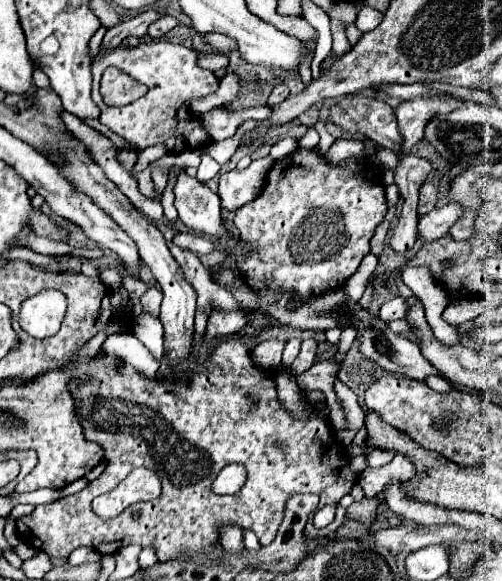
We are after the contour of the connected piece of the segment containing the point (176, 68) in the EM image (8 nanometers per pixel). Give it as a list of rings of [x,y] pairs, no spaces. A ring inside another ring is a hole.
[[[165,39],[161,41],[147,41],[139,43],[133,49],[117,47],[111,55],[101,57],[93,61],[93,101],[101,109],[99,121],[107,125],[113,133],[121,135],[123,139],[137,143],[139,149],[145,149],[149,145],[163,143],[169,153],[183,153],[183,151],[195,151],[211,143],[209,129],[199,113],[191,109],[193,99],[203,99],[207,95],[213,95],[219,89],[219,79],[213,71],[197,67],[197,53],[193,49],[187,49],[183,45],[173,45]],[[107,67],[119,67],[121,71],[129,73],[139,83],[147,85],[149,91],[125,105],[125,107],[109,107],[103,103],[99,95],[99,81]]]

